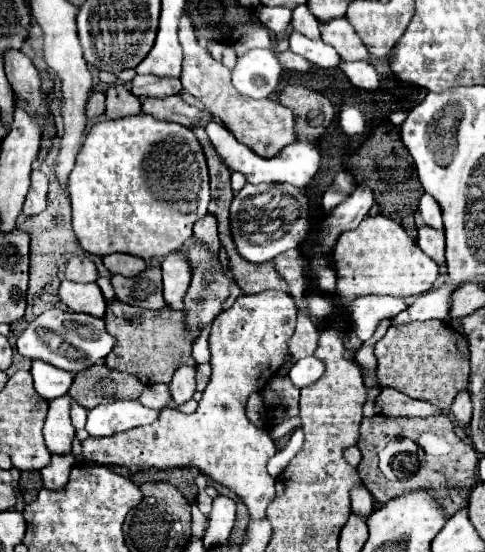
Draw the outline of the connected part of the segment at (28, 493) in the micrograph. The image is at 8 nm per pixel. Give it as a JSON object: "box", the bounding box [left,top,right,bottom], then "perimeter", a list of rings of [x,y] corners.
{"box":[18,472,42,504],"perimeter":[[[22,472],[18,484],[20,484],[20,490],[22,490],[24,502],[30,504],[38,498],[38,492],[42,488],[42,476],[40,476],[40,472]]]}

